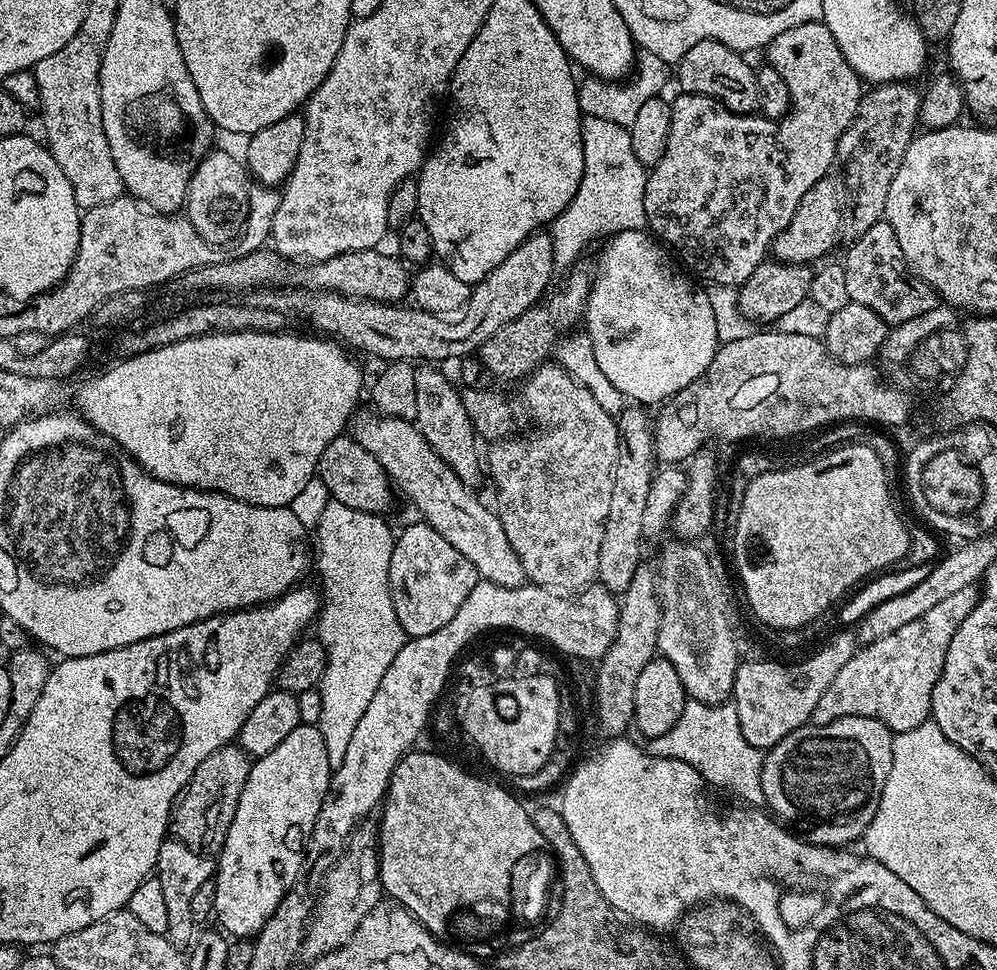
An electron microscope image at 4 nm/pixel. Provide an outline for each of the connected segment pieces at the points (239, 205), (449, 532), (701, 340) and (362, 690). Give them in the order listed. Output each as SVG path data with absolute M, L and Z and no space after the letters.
M209 151L202 157L190 178L186 215L189 222L206 238L206 242L217 246L228 246L240 235L248 217L248 189L250 176L245 165L240 164L228 152Z
M363 410L355 413L350 424L350 435L353 440L370 450L374 458L384 467L384 473L397 489L408 495L408 500L421 512L423 523L438 530L458 554L470 558L476 567L479 579L489 580L500 586L518 588L525 583L524 567L502 530L499 515L488 508L468 489L469 485L454 474L454 470L426 442L426 438L415 426L415 423L393 416L381 416L375 410Z
M626 230L609 235L606 242L608 245L600 252L600 265L596 272L594 268L592 289L588 305L584 307L582 324L593 343L599 369L621 394L640 406L659 405L690 386L690 382L694 382L694 378L698 378L706 366L714 362L714 354L721 342L713 307L705 289L695 288L691 284L693 281L674 263L673 257L647 231Z
M331 499L326 506L326 510L322 513L321 521L318 522L314 529L316 535L316 544L314 540L314 548L320 551L320 557L315 557L314 568L320 571L320 576L324 579L324 592L322 588L322 607L318 613L318 625L320 624L320 632L318 639L322 642L322 646L328 655L326 662L326 670L324 677L320 679L320 697L322 698L322 718L319 722L320 733L326 742L326 752L330 758L330 766L336 769L342 766L342 762L346 758L346 746L350 743L350 734L354 734L354 726L358 726L358 718L362 718L362 714L366 714L366 706L370 706L370 700L374 698L374 692L378 690L378 684L382 682L382 674L386 674L386 670L390 670L390 662L394 662L394 656L398 654L398 650L402 650L406 639L404 630L398 620L398 614L394 612L394 602L392 601L392 591L390 590L390 554L392 553L392 545L394 543L394 532L388 529L388 524L379 515L370 512L359 512L350 506L342 506L342 502Z

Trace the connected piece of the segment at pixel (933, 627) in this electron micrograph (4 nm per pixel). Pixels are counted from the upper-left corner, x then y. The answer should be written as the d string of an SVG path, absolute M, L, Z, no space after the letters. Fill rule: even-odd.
M977 585L965 586L938 602L938 606L926 610L922 618L914 618L914 622L894 630L894 634L863 645L850 662L838 670L834 682L826 686L826 694L822 694L818 706L814 706L811 723L829 724L838 718L861 716L882 722L894 734L922 726L932 714L934 686L942 674L950 638L954 638L958 626L966 622L970 610L974 610L979 601Z

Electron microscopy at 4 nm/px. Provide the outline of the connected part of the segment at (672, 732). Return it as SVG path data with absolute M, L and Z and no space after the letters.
M689 699L682 710L682 718L666 730L666 734L658 734L658 738L648 740L646 750L651 756L674 758L678 762L686 762L686 766L694 766L704 779L705 785L725 788L745 800L748 806L764 804L762 794L762 766L764 752L750 746L746 738L742 738L742 726L738 726L738 710L735 704L703 704Z

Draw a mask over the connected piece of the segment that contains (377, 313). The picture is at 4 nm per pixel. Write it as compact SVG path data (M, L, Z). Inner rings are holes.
M537 230L514 249L510 258L502 262L502 266L498 266L484 280L474 285L463 312L455 318L430 314L415 306L400 308L404 306L378 300L358 300L355 296L316 292L312 288L299 286L258 288L247 293L246 303L266 310L278 310L286 318L297 316L300 320L309 320L310 323L325 328L328 331L325 333L339 338L349 349L365 348L366 351L381 356L381 361L384 362L456 362L473 355L480 349L482 342L486 342L490 334L498 334L498 330L502 330L506 322L514 322L514 318L526 314L526 310L541 303L549 291L548 283L555 272L554 248L549 233Z

